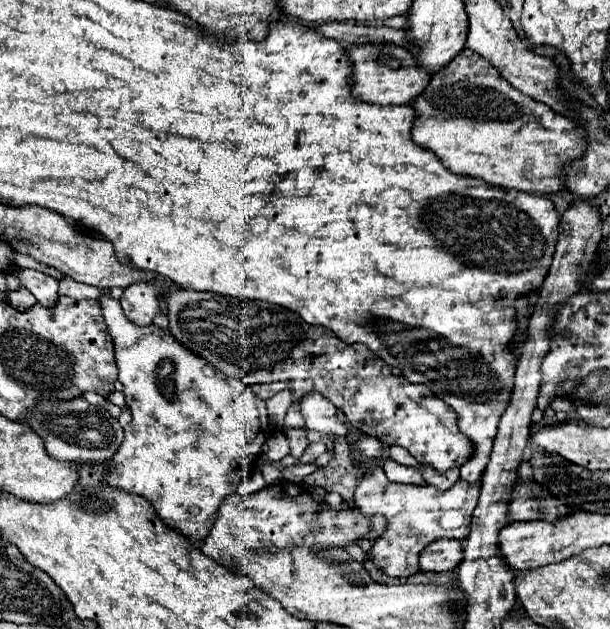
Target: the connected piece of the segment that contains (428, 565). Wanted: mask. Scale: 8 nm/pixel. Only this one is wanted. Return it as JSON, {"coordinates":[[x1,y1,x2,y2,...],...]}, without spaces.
{"coordinates":[[439,540,419,554,419,568,423,572,449,572,463,560,463,546,455,540]]}

